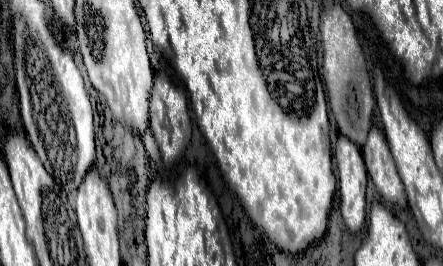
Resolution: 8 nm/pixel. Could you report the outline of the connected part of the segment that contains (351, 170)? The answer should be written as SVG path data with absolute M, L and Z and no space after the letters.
M345 136L335 144L335 162L339 172L341 216L349 232L359 232L365 226L365 188L367 170L359 148Z

